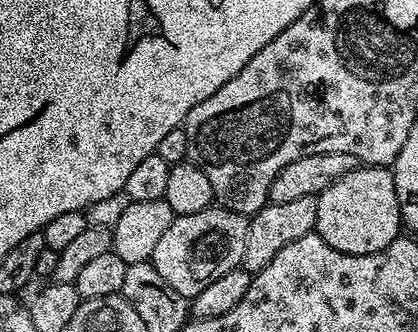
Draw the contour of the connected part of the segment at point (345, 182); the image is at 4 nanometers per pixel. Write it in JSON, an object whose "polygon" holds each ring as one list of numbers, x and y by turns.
{"polygon":[[358,165,346,177,338,177,330,189,326,189,316,196,318,201,318,221,315,234,326,241,334,249,351,255,369,255,386,249,402,231,400,218,400,206,398,205,398,193,394,189,394,177,388,167,374,167,371,165]]}

